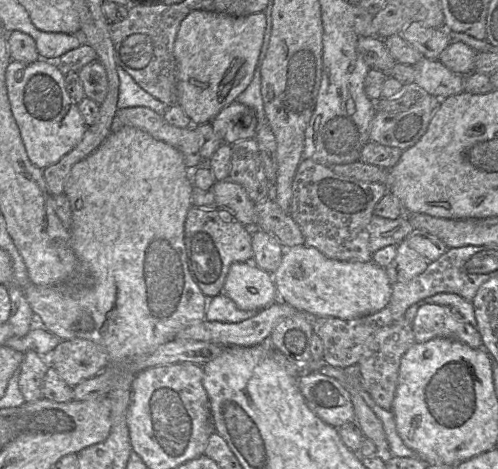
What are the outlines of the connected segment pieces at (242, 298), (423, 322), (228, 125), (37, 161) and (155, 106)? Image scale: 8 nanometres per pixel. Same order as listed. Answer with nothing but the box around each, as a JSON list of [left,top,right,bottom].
[[223,263,278,311],[412,304,482,348],[212,100,257,144],[5,58,87,169],[117,65,169,115]]

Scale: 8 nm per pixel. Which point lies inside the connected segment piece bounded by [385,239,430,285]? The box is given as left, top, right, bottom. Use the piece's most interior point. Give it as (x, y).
(408, 263)

